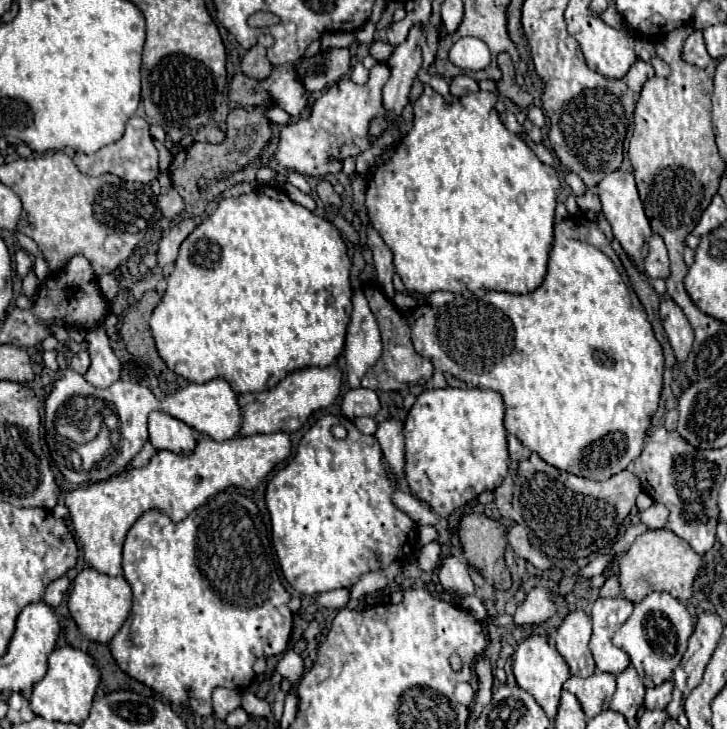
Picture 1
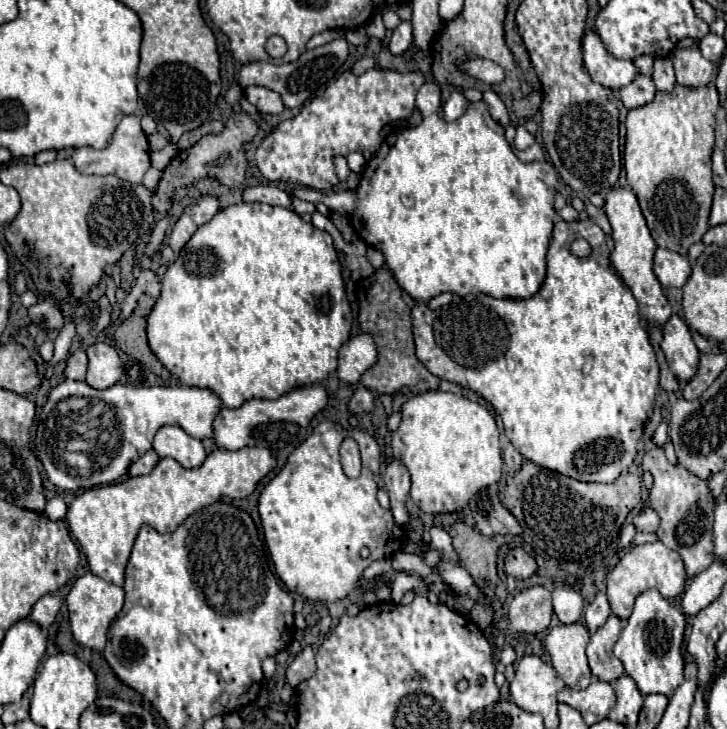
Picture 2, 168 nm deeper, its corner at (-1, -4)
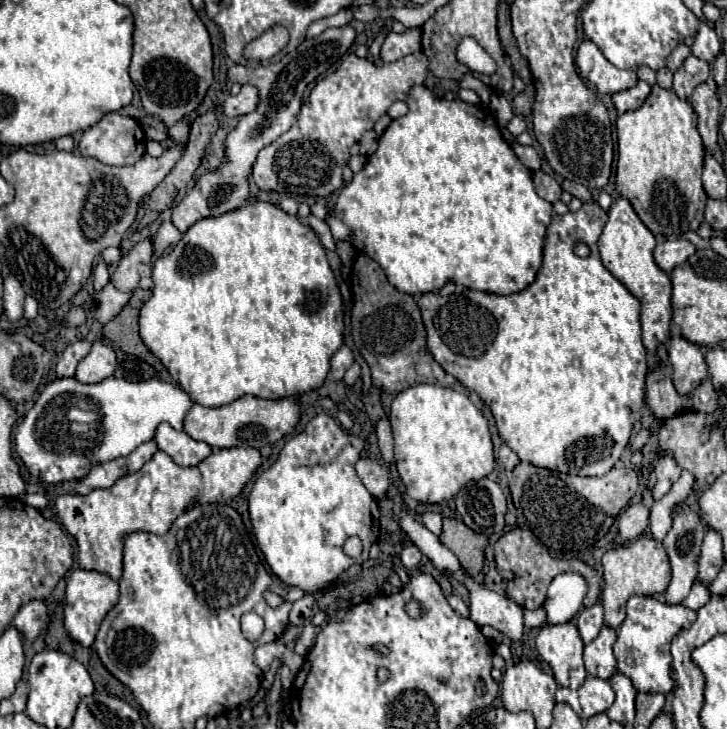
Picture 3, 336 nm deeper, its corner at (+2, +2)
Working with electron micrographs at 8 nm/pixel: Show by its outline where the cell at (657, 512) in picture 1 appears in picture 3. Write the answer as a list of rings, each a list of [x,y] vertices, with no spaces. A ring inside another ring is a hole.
[[[643,503],[629,505],[623,509],[623,513],[617,517],[619,521],[619,531],[617,531],[617,541],[627,543],[637,539],[649,525],[649,509]]]

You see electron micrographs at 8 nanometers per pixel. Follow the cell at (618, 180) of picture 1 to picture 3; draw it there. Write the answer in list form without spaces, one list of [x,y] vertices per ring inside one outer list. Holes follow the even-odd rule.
[[[617,197],[609,209],[609,221],[599,237],[599,251],[603,265],[641,301],[641,325],[643,343],[649,353],[655,351],[659,343],[669,339],[671,327],[671,281],[653,261],[655,237],[637,217],[635,209],[625,197]]]

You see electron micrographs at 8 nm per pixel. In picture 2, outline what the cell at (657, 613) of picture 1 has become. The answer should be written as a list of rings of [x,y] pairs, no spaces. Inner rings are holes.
[[[658,591],[642,593],[632,609],[632,615],[614,645],[614,655],[622,661],[626,675],[630,675],[642,695],[662,693],[670,697],[684,681],[684,635],[686,617],[680,609],[670,605]]]

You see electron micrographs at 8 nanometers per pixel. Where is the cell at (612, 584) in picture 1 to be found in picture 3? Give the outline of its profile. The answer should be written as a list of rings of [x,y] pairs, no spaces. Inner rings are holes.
[[[595,603],[587,609],[583,609],[577,617],[577,627],[579,627],[579,633],[581,633],[581,639],[583,643],[589,643],[597,637],[599,629],[603,627],[603,605],[601,603]]]

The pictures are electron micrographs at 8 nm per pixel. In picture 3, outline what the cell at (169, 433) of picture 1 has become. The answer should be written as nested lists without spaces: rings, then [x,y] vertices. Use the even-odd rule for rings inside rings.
[[[161,423],[157,427],[155,443],[181,467],[193,467],[211,453],[211,447],[207,443],[195,441],[185,431],[173,429],[169,423]]]

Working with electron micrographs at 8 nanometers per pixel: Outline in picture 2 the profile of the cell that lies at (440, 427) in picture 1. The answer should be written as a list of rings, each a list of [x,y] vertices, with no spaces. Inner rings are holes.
[[[428,391],[408,399],[402,405],[402,423],[396,433],[392,433],[392,453],[400,459],[410,477],[412,477],[412,501],[426,513],[450,513],[460,511],[468,505],[468,499],[490,485],[496,485],[502,477],[502,451],[500,451],[500,431],[492,417],[492,413],[462,395],[444,393],[444,391]]]

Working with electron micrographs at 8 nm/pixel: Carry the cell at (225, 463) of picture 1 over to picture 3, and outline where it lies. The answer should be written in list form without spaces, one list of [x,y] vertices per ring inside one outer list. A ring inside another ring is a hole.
[[[255,447],[213,449],[213,453],[197,467],[179,467],[167,453],[157,451],[151,461],[137,473],[129,473],[117,479],[109,489],[93,489],[87,495],[67,493],[55,497],[55,507],[57,515],[61,509],[61,521],[79,545],[79,565],[83,569],[107,573],[109,577],[119,581],[123,573],[125,535],[137,529],[165,535],[173,521],[191,505],[227,501],[237,497],[251,481],[259,465],[261,453]]]

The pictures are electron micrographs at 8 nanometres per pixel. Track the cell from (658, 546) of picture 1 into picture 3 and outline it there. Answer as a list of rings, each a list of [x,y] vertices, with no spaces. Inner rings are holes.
[[[639,537],[627,545],[611,549],[603,555],[603,581],[601,603],[605,607],[605,625],[617,629],[625,619],[625,603],[631,595],[655,595],[665,593],[671,581],[671,565],[661,541],[651,537]]]

